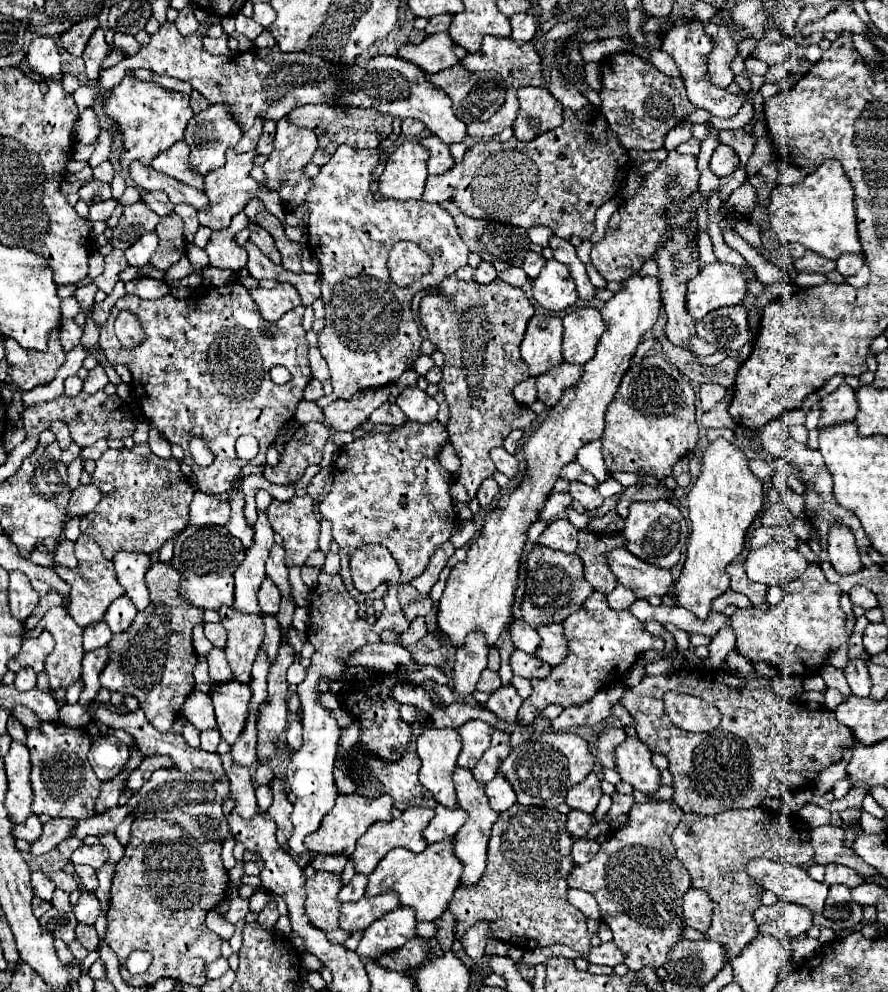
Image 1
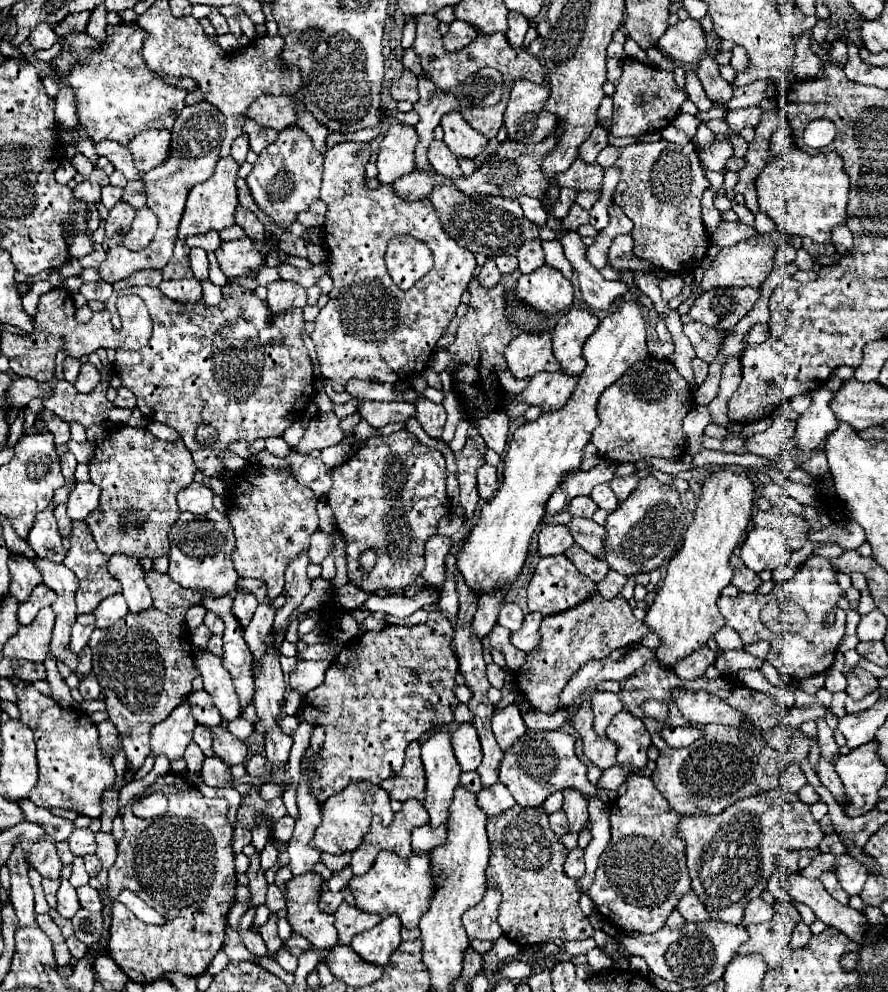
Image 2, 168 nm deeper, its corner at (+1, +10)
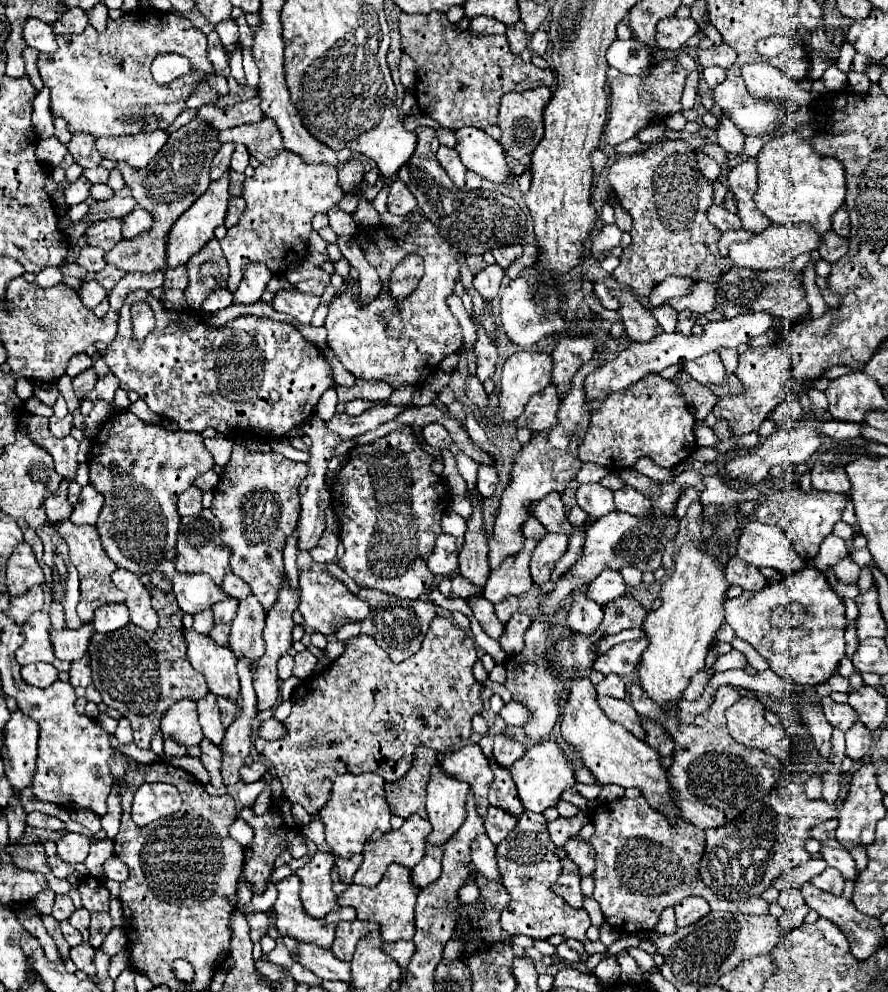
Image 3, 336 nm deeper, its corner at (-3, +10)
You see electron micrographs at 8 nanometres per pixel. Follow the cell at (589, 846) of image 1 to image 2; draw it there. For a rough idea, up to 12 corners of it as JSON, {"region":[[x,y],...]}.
{"region":[[575,848],[565,860],[565,874],[579,880],[585,874],[583,850]]}

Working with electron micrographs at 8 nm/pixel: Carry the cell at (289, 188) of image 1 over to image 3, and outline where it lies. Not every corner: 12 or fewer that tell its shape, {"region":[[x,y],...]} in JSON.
{"region":[[279,152],[243,182],[247,210],[221,248],[273,274],[305,258],[311,218],[343,192],[337,170]]}

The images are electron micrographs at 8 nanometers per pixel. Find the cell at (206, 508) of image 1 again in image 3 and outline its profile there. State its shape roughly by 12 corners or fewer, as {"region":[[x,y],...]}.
{"region":[[197,486],[179,496],[179,516],[197,516],[203,510],[203,492]]}

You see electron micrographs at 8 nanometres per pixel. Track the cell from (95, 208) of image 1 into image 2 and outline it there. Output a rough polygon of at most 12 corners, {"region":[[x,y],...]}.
{"region":[[85,180],[73,198],[85,204],[99,202],[99,184]]}

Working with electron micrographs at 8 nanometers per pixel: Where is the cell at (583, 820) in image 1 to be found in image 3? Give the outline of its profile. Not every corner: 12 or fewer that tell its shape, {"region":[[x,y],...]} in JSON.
{"region":[[580,811],[573,818],[557,818],[547,824],[555,846],[563,846],[591,815]]}

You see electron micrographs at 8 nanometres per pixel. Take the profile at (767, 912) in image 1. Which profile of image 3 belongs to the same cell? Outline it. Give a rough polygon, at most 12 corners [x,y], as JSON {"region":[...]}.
{"region":[[645,796],[593,810],[593,898],[629,934],[687,896],[727,902],[697,872],[703,830]]}

